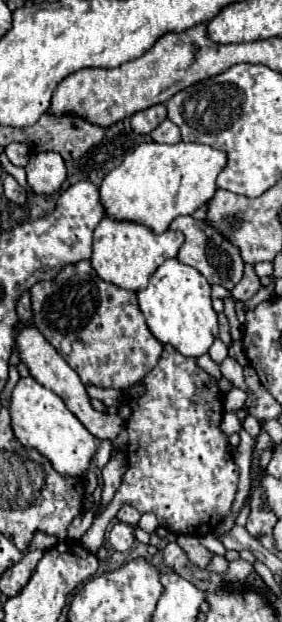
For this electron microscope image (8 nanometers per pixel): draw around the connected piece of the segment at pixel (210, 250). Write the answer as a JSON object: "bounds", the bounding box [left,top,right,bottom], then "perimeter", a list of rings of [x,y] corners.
{"bounds":[169,216,243,290],"perimeter":[[[179,216],[171,222],[169,226],[171,230],[181,230],[185,234],[185,242],[177,254],[177,260],[193,266],[195,270],[199,270],[209,284],[221,284],[227,290],[231,290],[243,276],[243,260],[237,252],[237,248],[233,248],[225,236],[221,236],[215,228],[211,228],[207,222],[203,220],[195,220],[193,216]]]}

